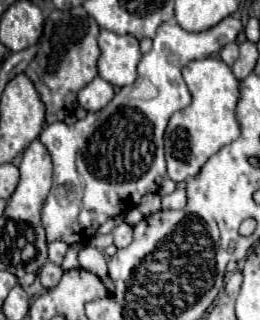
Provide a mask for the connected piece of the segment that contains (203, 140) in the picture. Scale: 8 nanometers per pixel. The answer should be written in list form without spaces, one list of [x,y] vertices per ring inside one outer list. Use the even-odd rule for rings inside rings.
[[[219,58],[193,60],[183,68],[185,84],[193,96],[193,102],[175,112],[165,130],[165,160],[167,176],[175,182],[185,182],[195,176],[201,166],[219,152],[225,144],[239,138],[239,124],[235,120],[235,104],[239,98],[239,80],[233,70]]]

